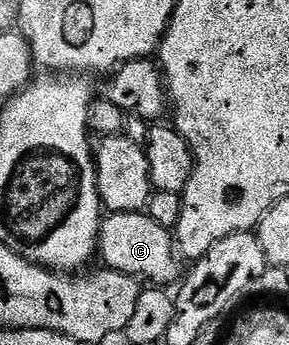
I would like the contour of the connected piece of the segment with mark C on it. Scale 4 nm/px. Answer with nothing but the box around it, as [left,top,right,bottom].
[98,212,179,286]

